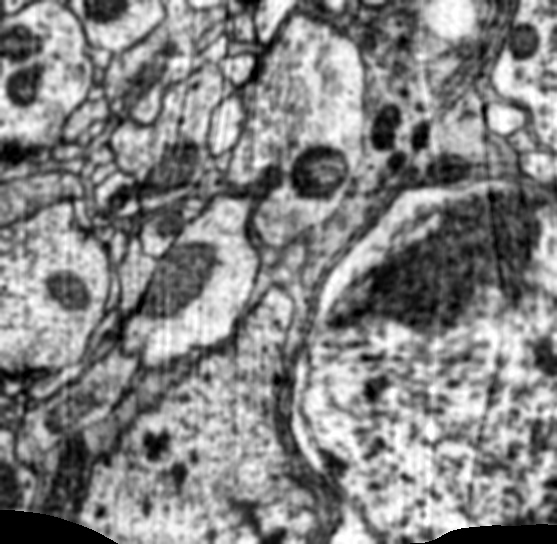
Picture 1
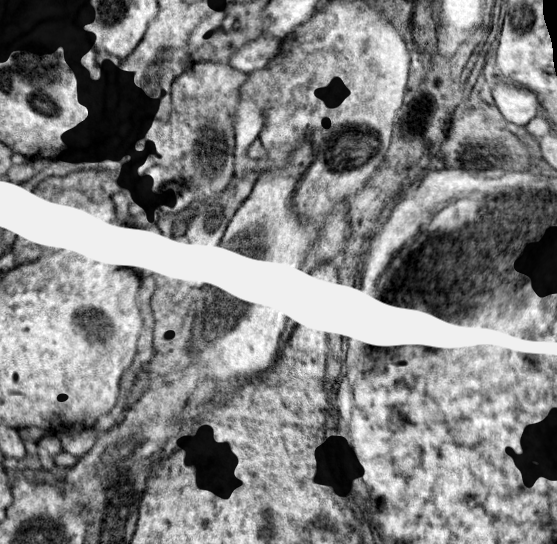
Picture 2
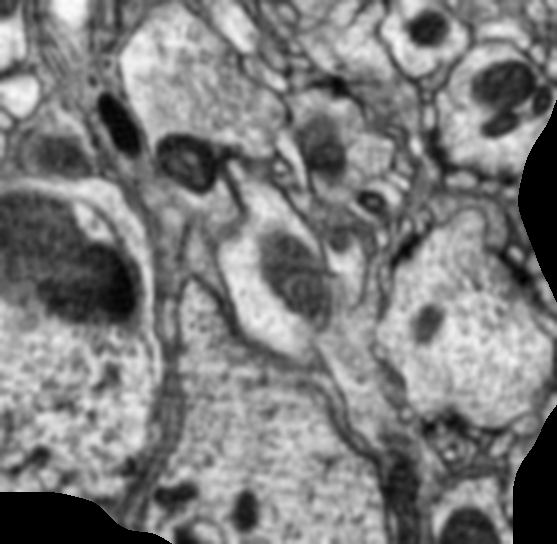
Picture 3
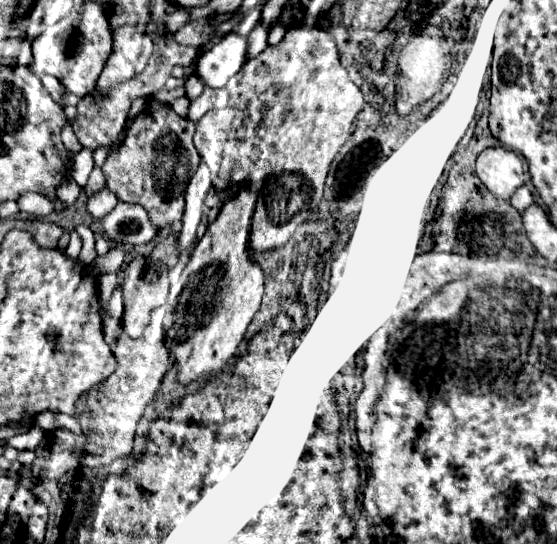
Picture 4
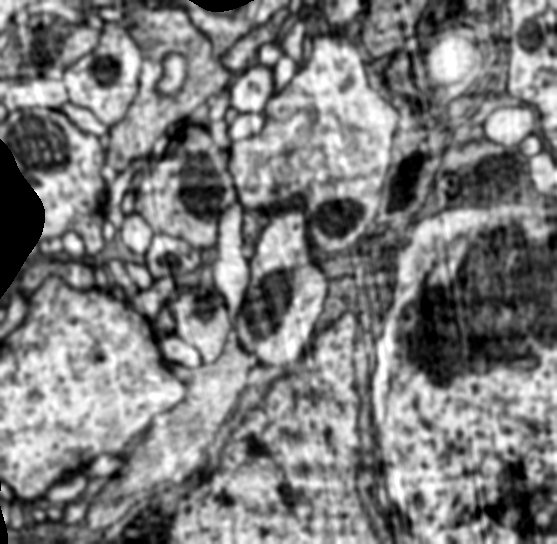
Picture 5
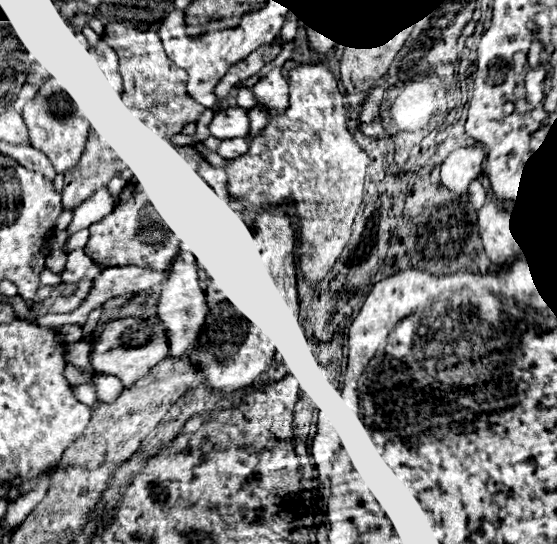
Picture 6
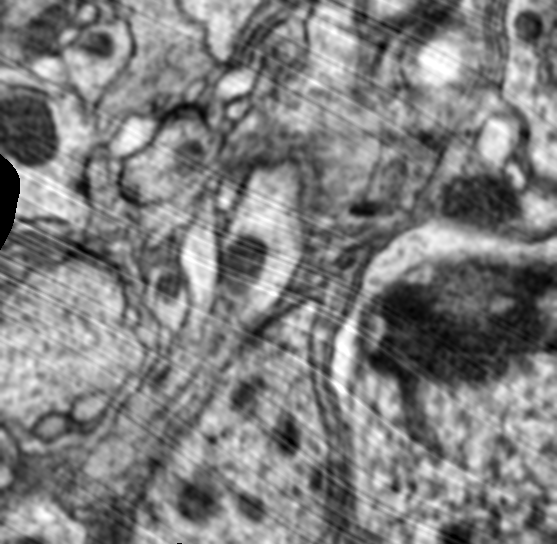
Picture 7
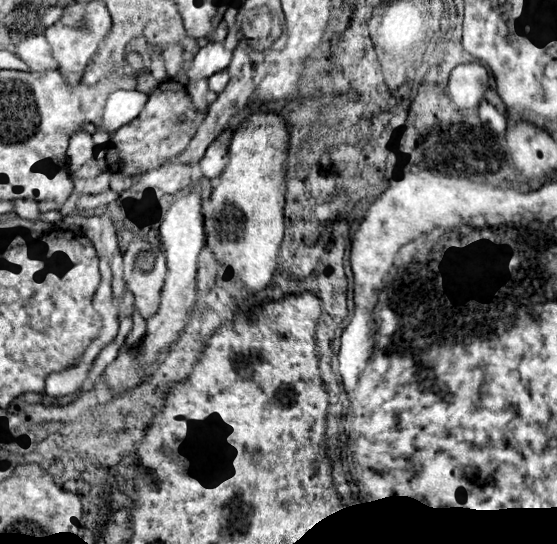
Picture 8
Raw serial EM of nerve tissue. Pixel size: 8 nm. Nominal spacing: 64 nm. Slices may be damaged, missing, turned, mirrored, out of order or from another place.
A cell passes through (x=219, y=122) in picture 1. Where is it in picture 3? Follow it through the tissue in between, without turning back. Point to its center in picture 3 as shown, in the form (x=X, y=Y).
(x=287, y=148)

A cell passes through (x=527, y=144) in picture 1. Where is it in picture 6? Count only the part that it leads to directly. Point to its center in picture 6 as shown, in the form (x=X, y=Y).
(x=477, y=195)

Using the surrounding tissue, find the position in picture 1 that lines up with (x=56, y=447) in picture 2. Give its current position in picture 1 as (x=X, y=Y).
(x=19, y=387)

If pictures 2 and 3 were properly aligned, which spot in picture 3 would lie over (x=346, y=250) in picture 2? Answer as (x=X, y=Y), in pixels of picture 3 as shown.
(x=180, y=267)

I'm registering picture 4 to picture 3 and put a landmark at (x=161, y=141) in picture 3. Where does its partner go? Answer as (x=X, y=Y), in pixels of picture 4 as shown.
(x=311, y=176)

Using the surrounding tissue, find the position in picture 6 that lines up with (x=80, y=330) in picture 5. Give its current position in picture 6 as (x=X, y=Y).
(x=2, y=358)

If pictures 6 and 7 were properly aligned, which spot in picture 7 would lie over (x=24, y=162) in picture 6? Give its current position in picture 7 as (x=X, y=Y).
(x=53, y=95)

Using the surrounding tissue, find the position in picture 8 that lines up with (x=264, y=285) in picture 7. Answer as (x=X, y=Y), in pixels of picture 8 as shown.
(x=252, y=261)

